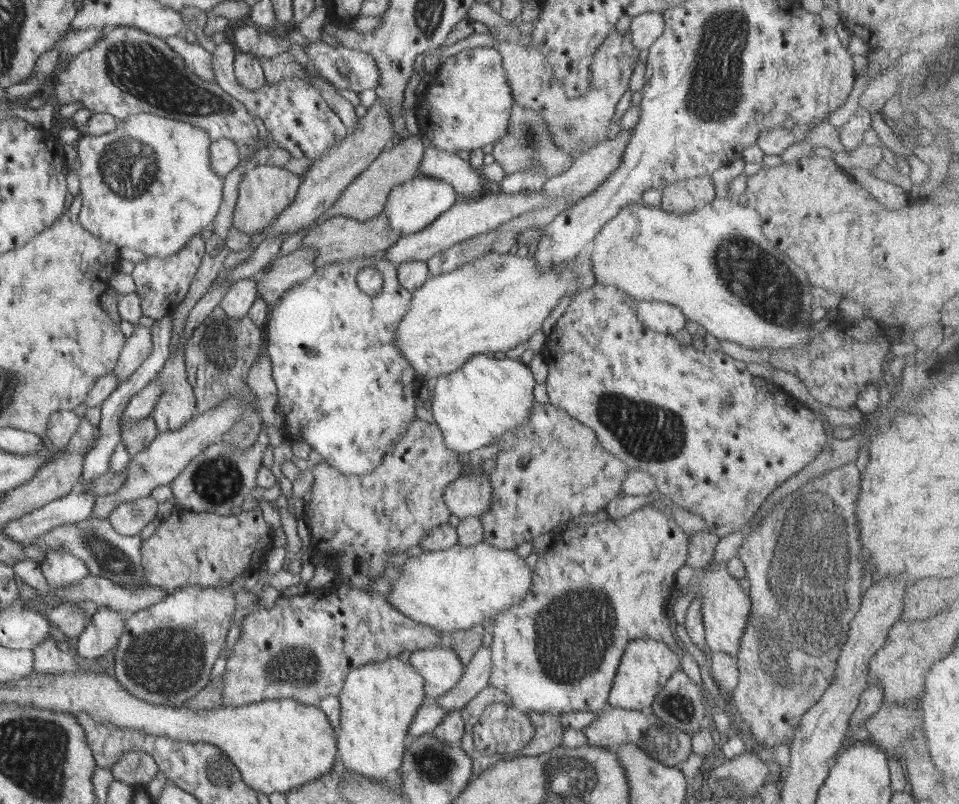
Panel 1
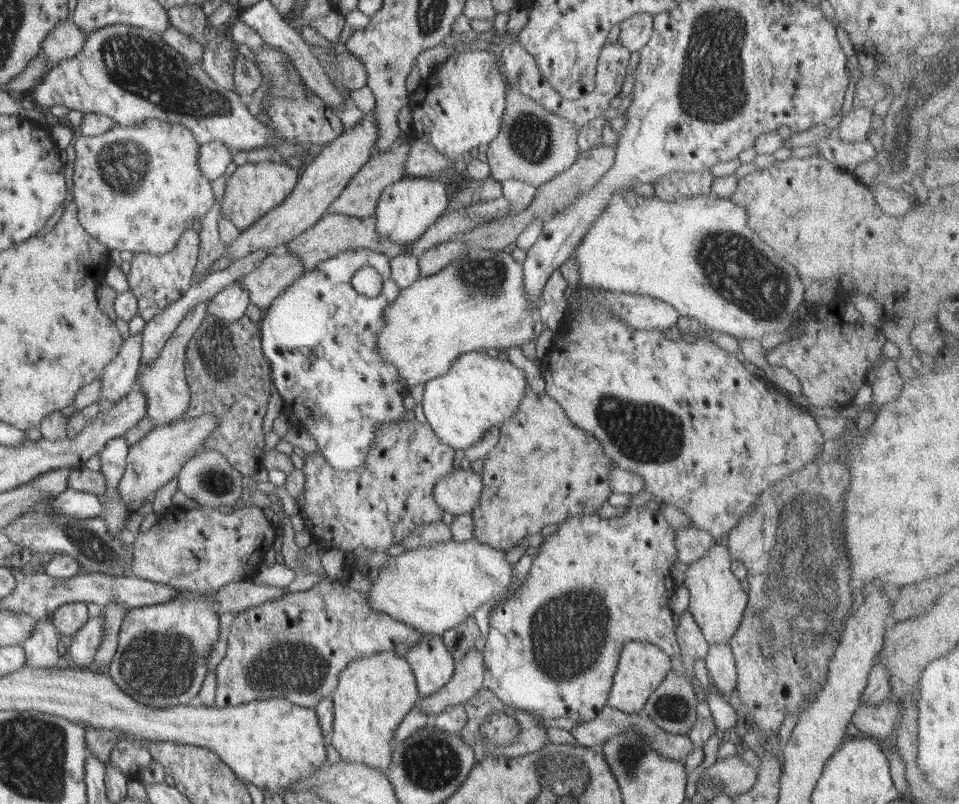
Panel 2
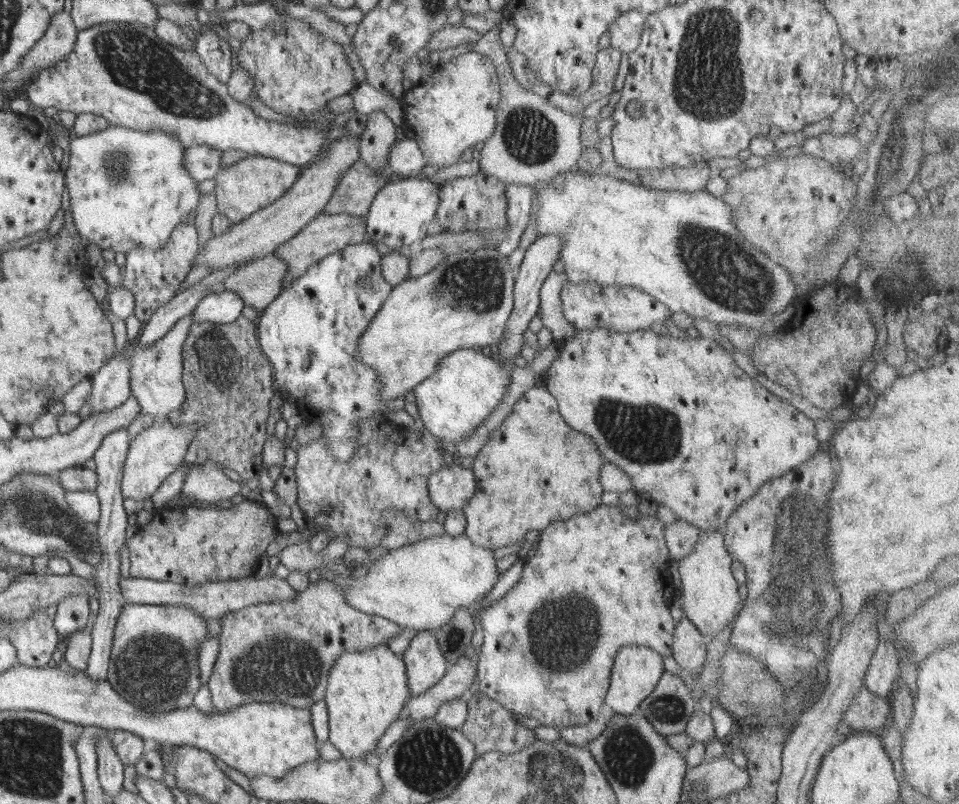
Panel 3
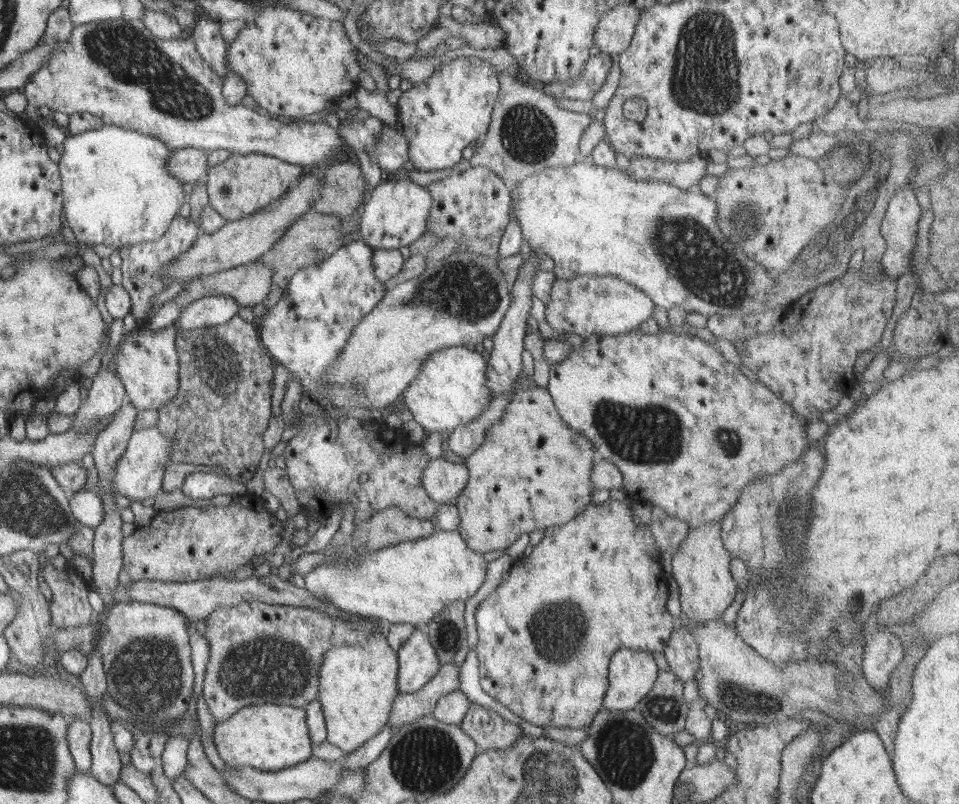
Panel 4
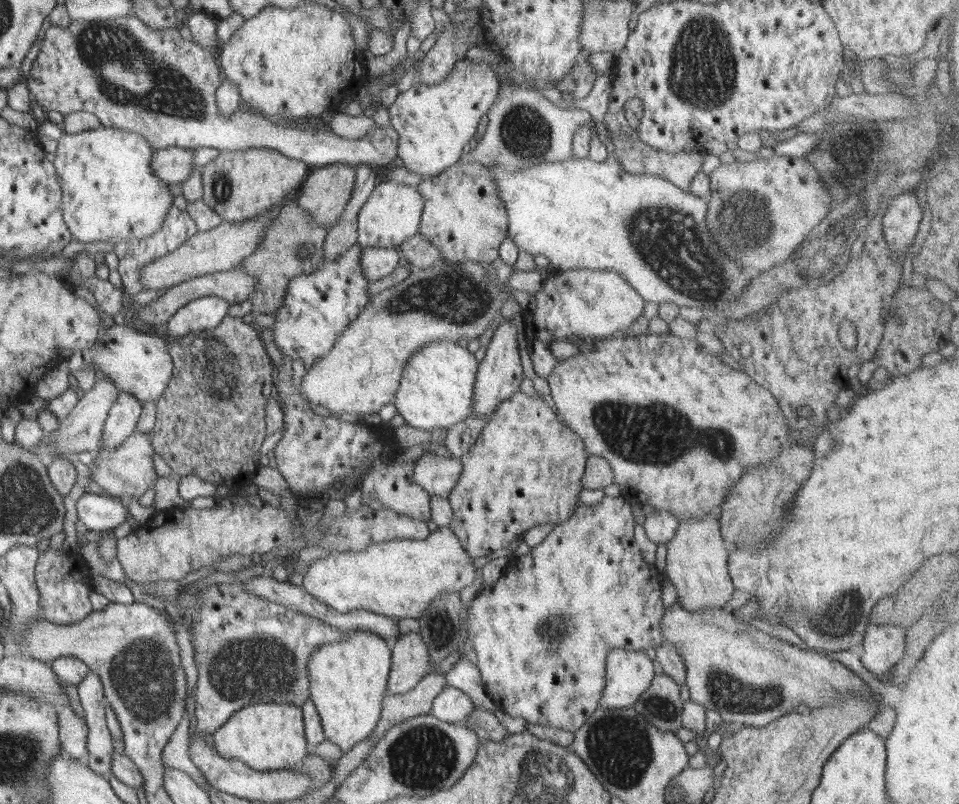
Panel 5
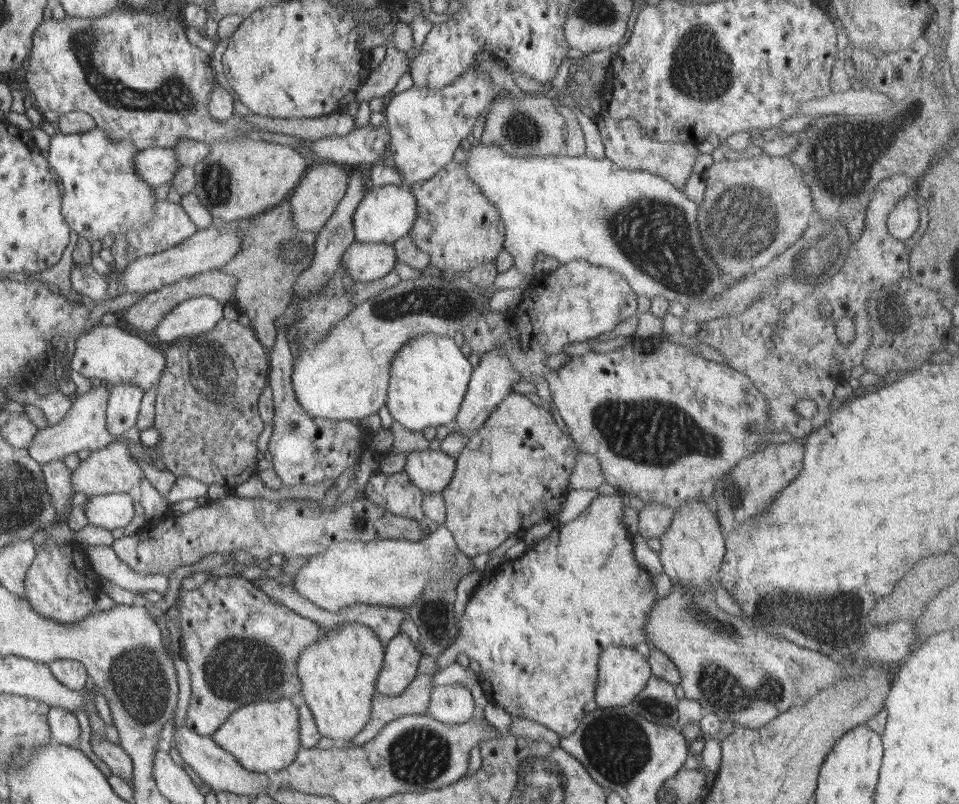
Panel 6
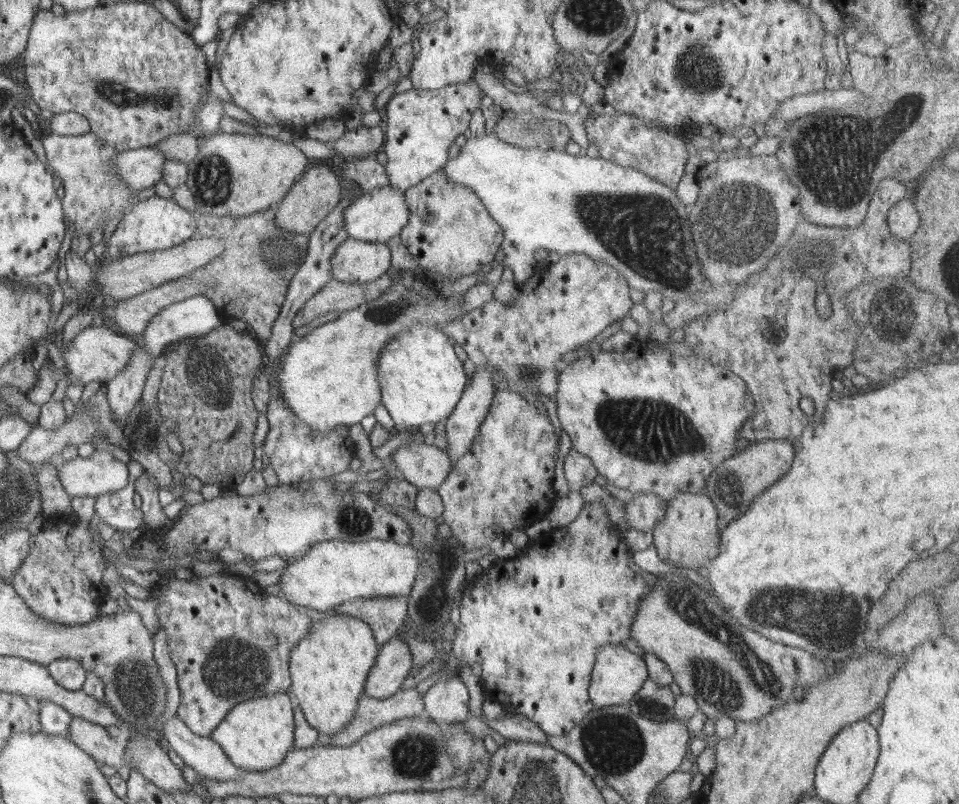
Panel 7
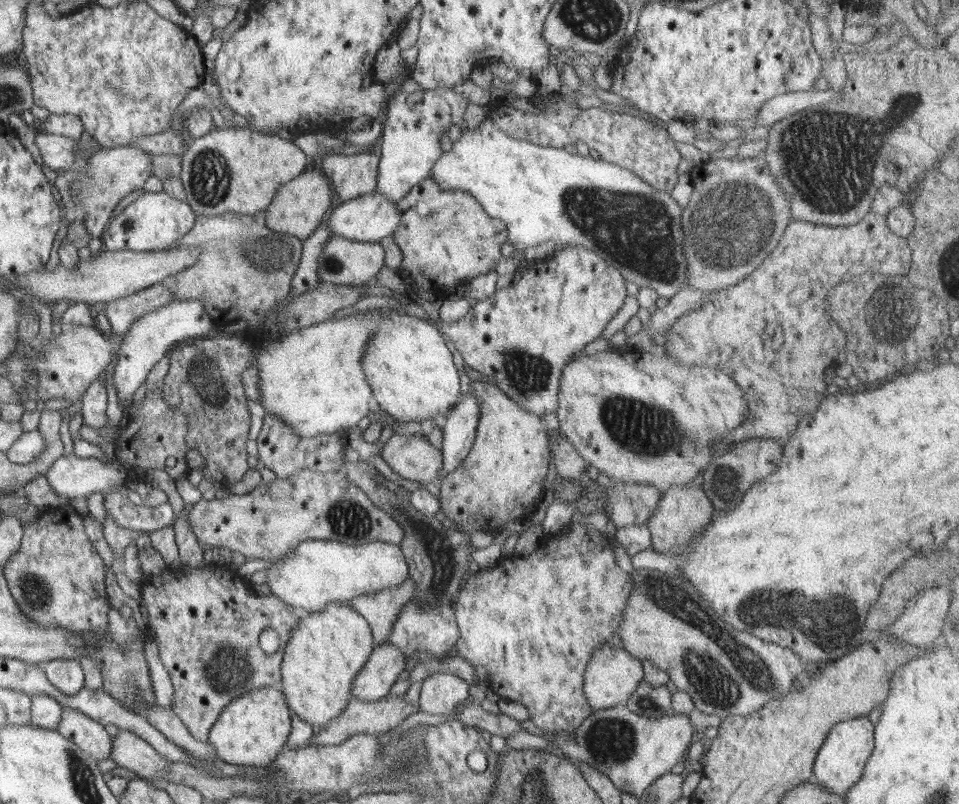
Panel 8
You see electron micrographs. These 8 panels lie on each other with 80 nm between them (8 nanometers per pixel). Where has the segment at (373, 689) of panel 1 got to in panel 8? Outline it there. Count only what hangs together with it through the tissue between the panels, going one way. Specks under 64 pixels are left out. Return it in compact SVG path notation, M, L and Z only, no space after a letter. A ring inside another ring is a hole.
M349 601L331 602L322 610L310 611L308 617L300 618L299 623L291 630L285 646L281 662L282 684L279 685L292 714L296 713L304 722L314 724L318 728L323 728L340 716L352 697L354 679L368 662L376 645L368 621L349 605Z

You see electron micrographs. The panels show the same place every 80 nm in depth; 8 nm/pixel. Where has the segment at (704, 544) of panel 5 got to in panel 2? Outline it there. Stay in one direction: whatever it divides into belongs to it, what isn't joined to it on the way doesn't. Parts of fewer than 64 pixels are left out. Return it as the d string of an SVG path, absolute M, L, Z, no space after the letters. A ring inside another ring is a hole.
M714 538L705 556L688 564L685 572L684 581L690 593L687 610L694 615L709 645L729 643L732 640L749 603L749 593L740 587L740 581L732 573L731 560L732 556L723 538Z

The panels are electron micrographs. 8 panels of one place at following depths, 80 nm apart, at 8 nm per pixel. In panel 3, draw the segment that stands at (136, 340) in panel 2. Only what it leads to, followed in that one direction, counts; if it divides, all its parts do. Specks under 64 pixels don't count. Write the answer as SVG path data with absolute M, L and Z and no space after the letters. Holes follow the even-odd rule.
M130 343L110 363L93 374L93 387L89 396L92 414L119 407L131 395Z

